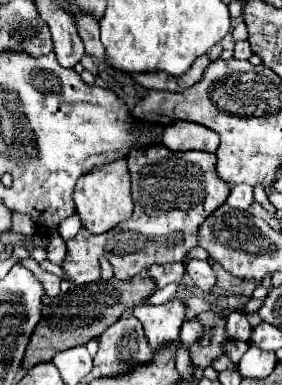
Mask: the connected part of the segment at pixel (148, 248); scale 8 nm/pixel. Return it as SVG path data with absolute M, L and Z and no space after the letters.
M155 144L131 150L127 164L135 202L133 216L99 236L79 230L79 234L67 242L67 256L61 268L73 284L95 282L101 272L101 258L111 262L115 278L121 280L129 280L149 270L153 264L181 262L183 256L199 244L199 226L211 212L225 204L231 192L229 184L217 176L217 158L209 152L173 152L163 144Z

